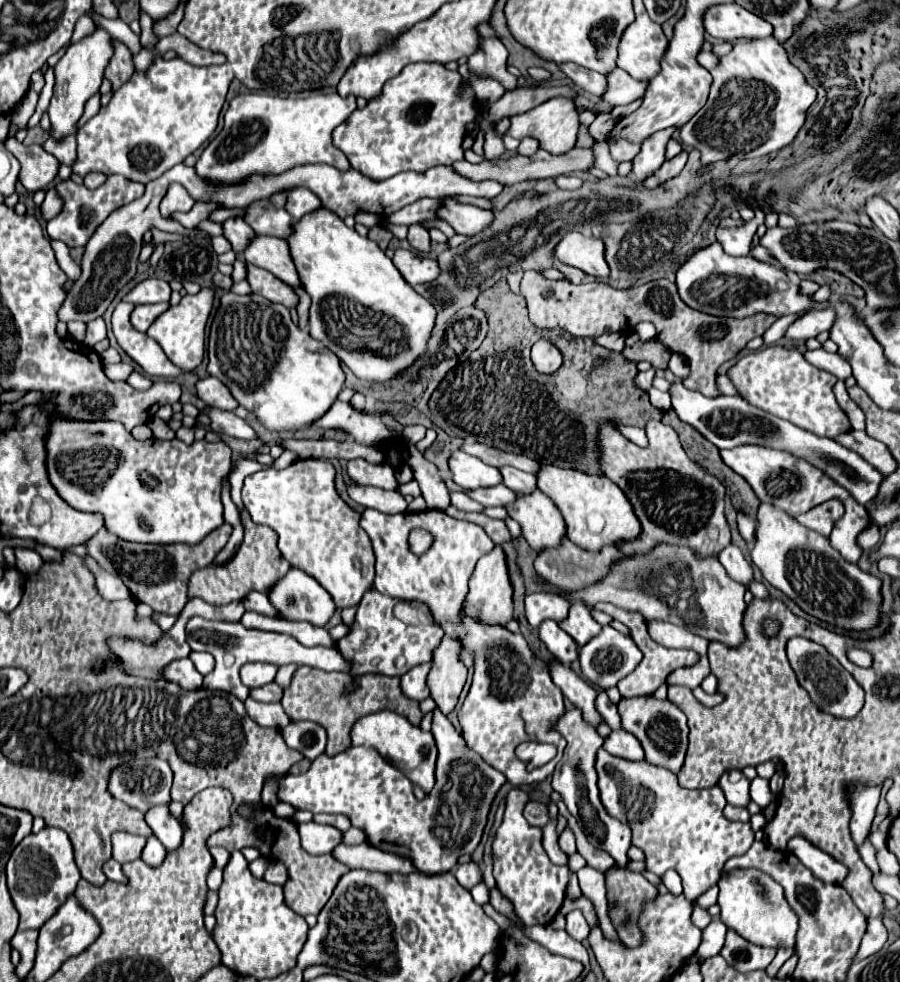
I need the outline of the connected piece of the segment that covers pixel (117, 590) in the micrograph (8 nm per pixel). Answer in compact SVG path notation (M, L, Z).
M85 557L85 561L93 569L93 575L97 577L97 589L99 589L101 597L105 597L109 601L133 599L131 591L129 591L127 585L123 583L123 579L119 575L105 571L93 557Z

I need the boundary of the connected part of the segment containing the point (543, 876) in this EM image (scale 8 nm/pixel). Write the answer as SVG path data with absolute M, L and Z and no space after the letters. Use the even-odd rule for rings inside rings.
M513 789L505 803L503 821L493 837L493 877L497 881L497 889L511 899L517 915L525 921L525 925L549 925L563 905L565 885L569 881L569 867L557 867L549 861L543 849L543 833L527 823L523 817L523 807L529 801L527 793L521 789Z

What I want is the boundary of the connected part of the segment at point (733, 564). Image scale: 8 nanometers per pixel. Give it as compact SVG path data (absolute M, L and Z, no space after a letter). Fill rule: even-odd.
M733 543L727 545L727 547L719 553L719 561L721 561L721 565L727 569L727 573L729 573L735 581L747 585L747 583L753 579L753 567L751 567L751 563L743 557L743 553L741 553L741 549L739 549L737 545L733 545Z

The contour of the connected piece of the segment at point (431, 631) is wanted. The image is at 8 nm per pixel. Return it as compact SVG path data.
M369 589L363 595L363 599L359 603L359 609L357 609L355 623L349 627L349 633L337 641L337 651L343 655L345 661L351 663L351 671L349 671L351 677L361 677L365 673L381 673L381 675L389 675L389 677L401 677L403 673L407 673L415 665L431 661L431 653L437 647L437 641L441 641L441 637L443 637L441 625L433 619L433 615L431 615L431 611L429 611L429 607L425 603L421 603L421 621L417 621L417 623L401 623L393 615L393 609L395 609L395 605L399 601L401 599L381 595L375 589Z

